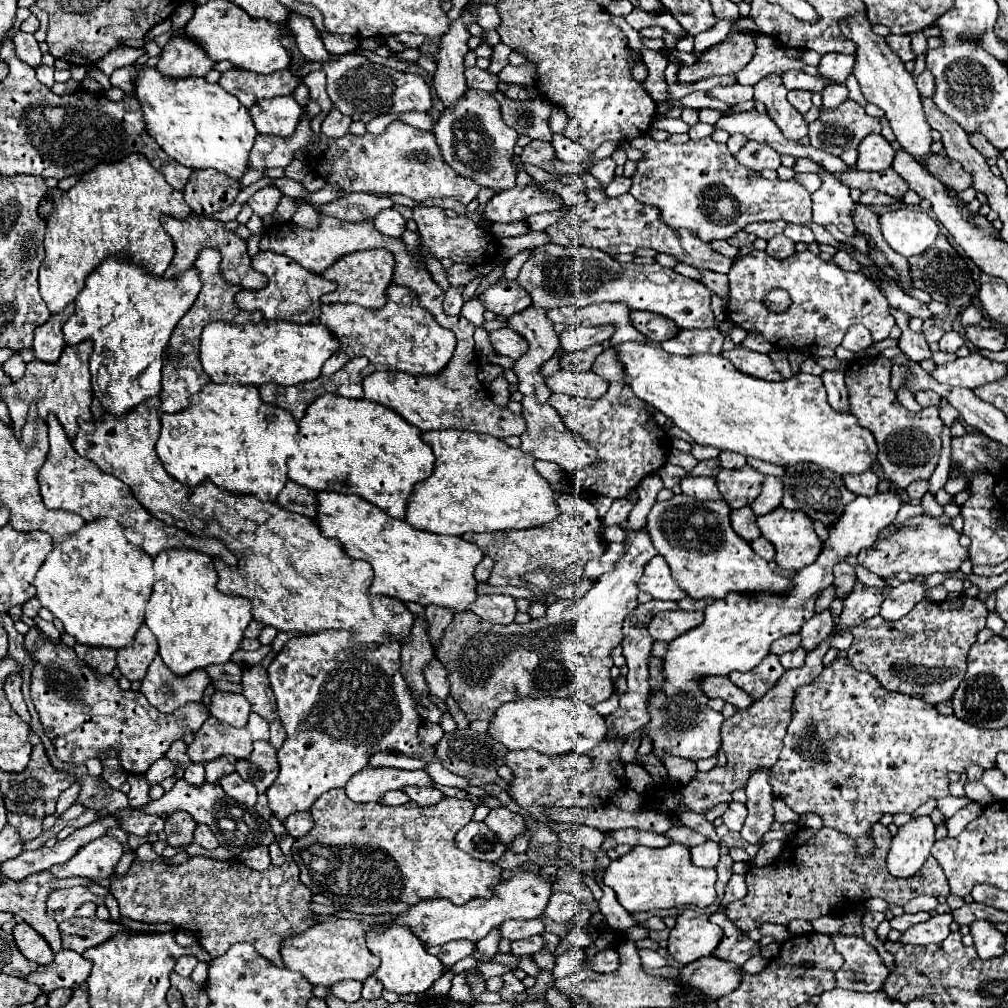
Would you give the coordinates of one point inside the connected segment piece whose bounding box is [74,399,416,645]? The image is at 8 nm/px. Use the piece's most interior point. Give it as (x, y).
(298, 580)

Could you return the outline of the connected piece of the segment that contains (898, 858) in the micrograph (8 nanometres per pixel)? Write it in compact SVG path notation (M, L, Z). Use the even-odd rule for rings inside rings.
M928 815L912 817L906 825L898 827L888 853L888 871L896 877L910 877L920 871L934 845L934 823Z

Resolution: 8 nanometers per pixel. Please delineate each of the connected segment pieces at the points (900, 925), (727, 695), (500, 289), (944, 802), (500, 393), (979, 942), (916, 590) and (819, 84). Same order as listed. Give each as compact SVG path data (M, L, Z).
M904 913L904 915L900 915L900 917L894 917L894 919L890 921L890 925L892 925L894 929L898 929L898 931L906 931L906 929L910 929L912 925L916 925L916 923L920 923L920 921L926 921L928 917L930 917L930 913L916 913L916 915Z
M710 675L698 679L698 685L706 697L722 697L724 701L736 705L738 709L746 709L752 703L752 697L746 691L740 691L740 687L736 687L728 677Z
M512 281L510 285L490 285L480 295L480 301L488 311L500 317L512 317L532 305L530 297L524 289L520 289L520 285L516 285L516 281Z
M948 795L944 799L938 801L938 809L944 813L946 819L950 819L952 815L956 815L960 809L968 807L972 801L968 797L954 797L954 795Z
M502 375L490 383L490 391L492 391L494 403L500 407L506 407L506 403L510 401L510 383Z
M976 921L970 925L974 947L980 959L994 959L1004 953L1004 935L988 921Z
M902 583L898 589L894 589L880 607L880 615L884 619L900 619L904 617L916 603L920 603L922 597L922 587L916 583Z
M786 71L782 73L782 81L786 85L786 89L808 89L808 91L822 91L828 81L826 79L818 79L818 77L810 77L804 71Z

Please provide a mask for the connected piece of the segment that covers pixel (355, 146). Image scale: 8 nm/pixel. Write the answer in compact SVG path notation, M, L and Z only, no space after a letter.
M302 117L296 131L286 139L276 139L274 135L258 135L252 147L250 167L285 168L294 159L296 149L308 149L310 165L318 171L318 175L324 177L324 181L328 183L338 183L346 193L354 191L376 195L400 193L416 201L450 197L460 201L462 205L468 205L480 191L476 183L456 175L456 171L452 171L452 167L444 163L440 149L434 141L434 135L430 131L410 127L402 121L392 121L386 133L380 137L374 137L370 133L354 137L348 133L342 139L332 141L324 135L314 139L310 131L310 121Z

